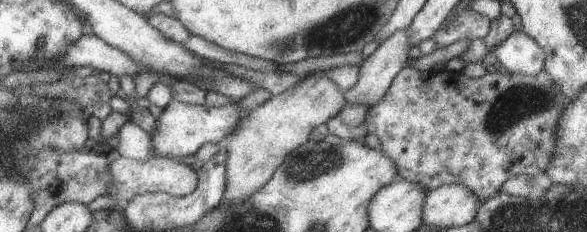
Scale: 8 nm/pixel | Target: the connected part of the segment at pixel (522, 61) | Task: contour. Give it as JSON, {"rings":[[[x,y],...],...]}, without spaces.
{"rings":[[[515,31],[490,50],[496,56],[498,65],[512,74],[538,76],[544,70],[544,50],[538,42],[524,31]]]}

